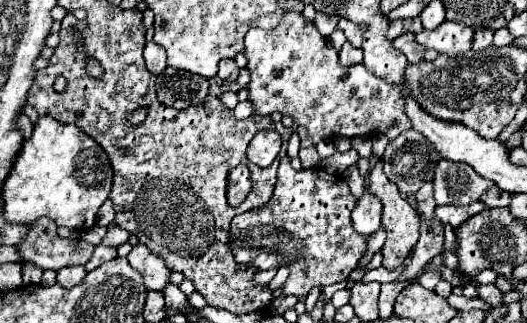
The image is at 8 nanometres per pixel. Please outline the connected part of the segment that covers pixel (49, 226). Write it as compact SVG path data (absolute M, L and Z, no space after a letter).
M48 217L34 221L26 241L22 241L18 249L28 263L54 271L70 265L86 265L94 253L94 247L82 239L58 237L54 221L50 221Z

